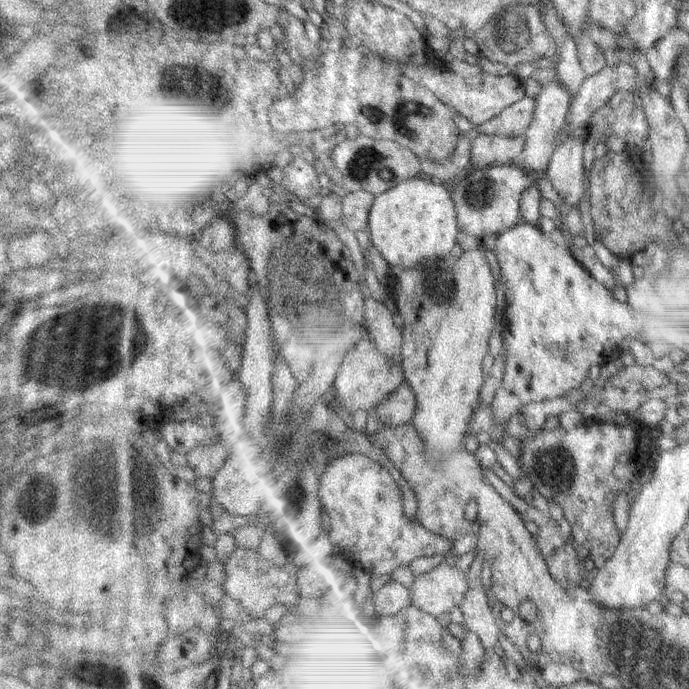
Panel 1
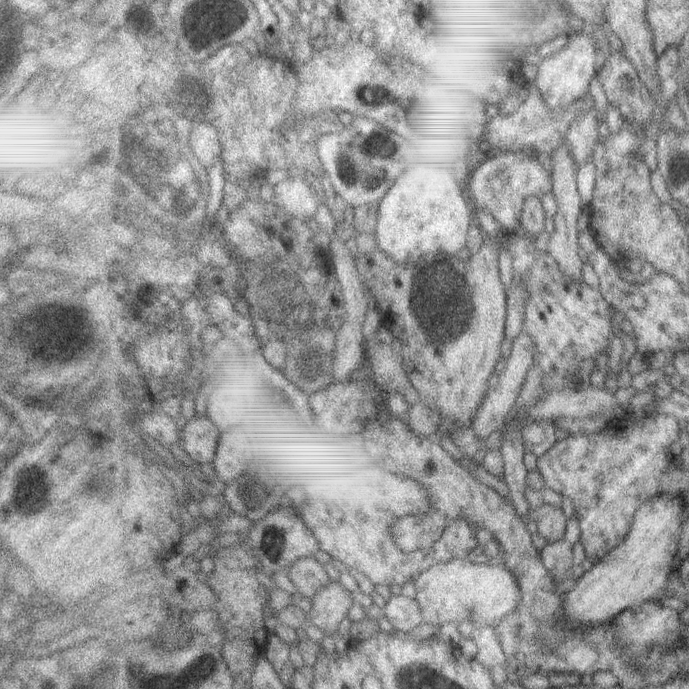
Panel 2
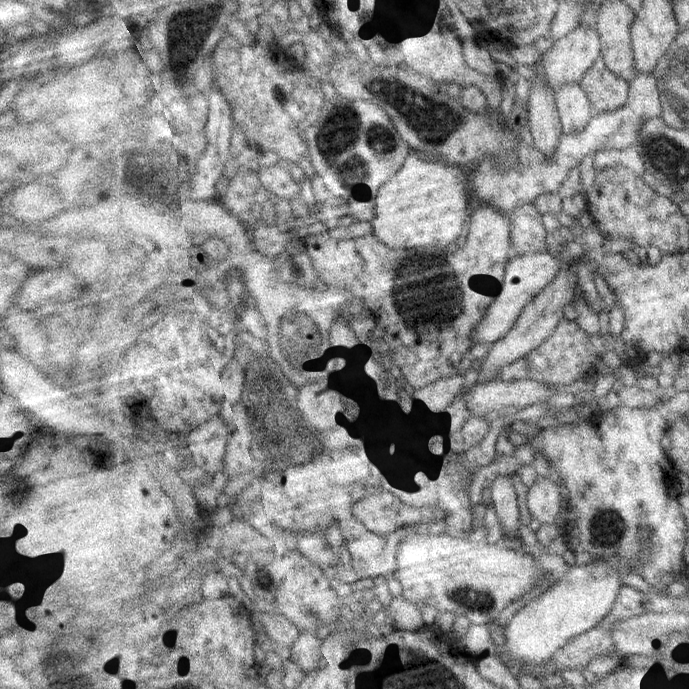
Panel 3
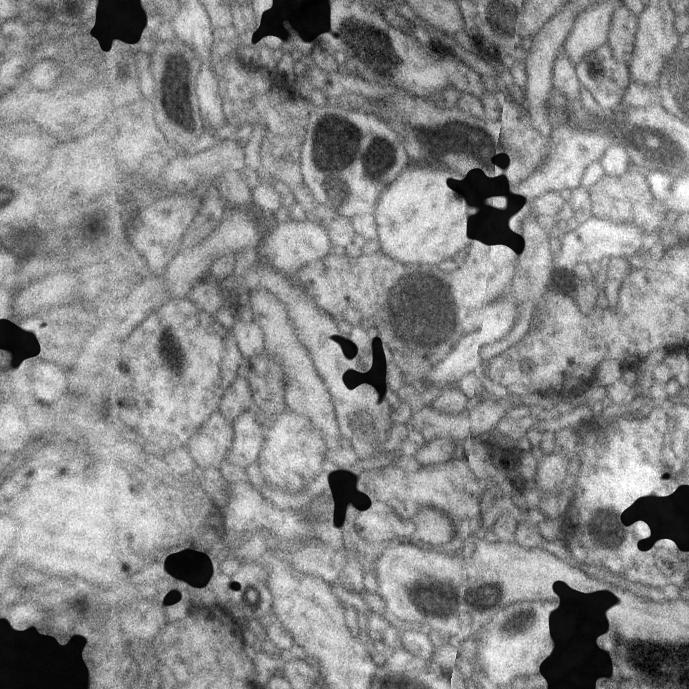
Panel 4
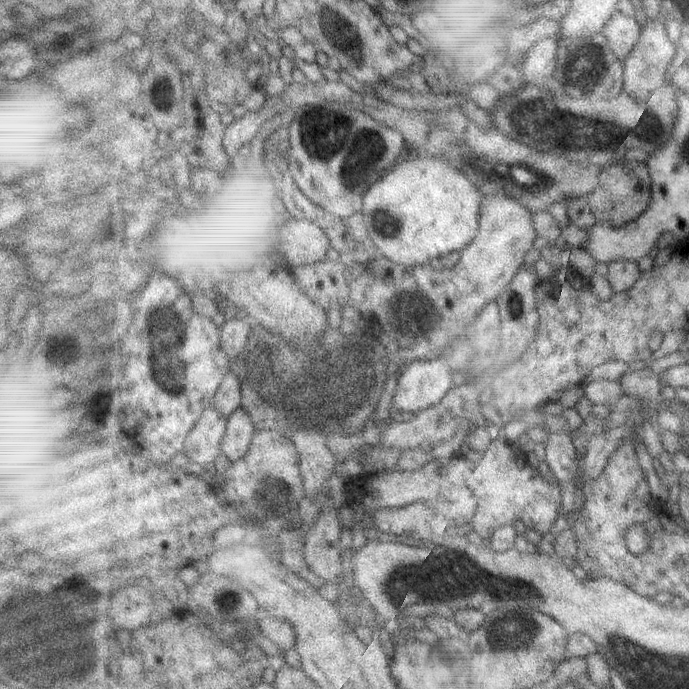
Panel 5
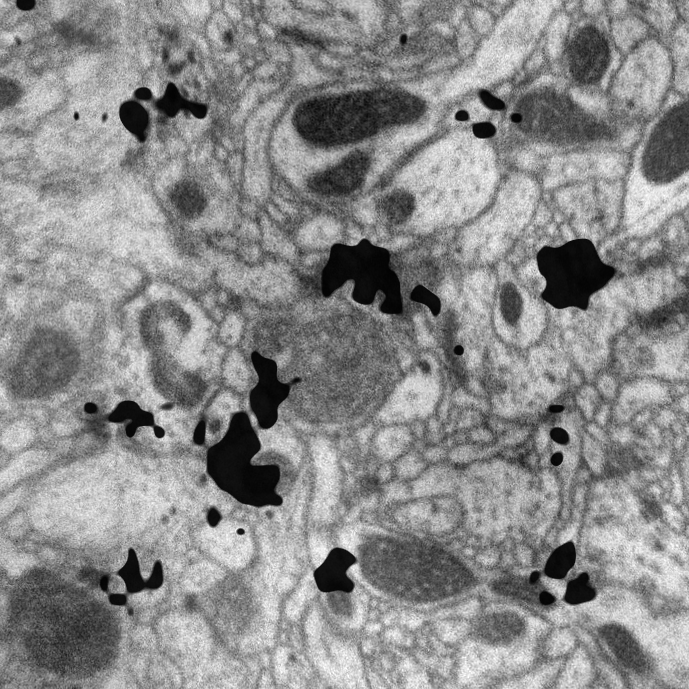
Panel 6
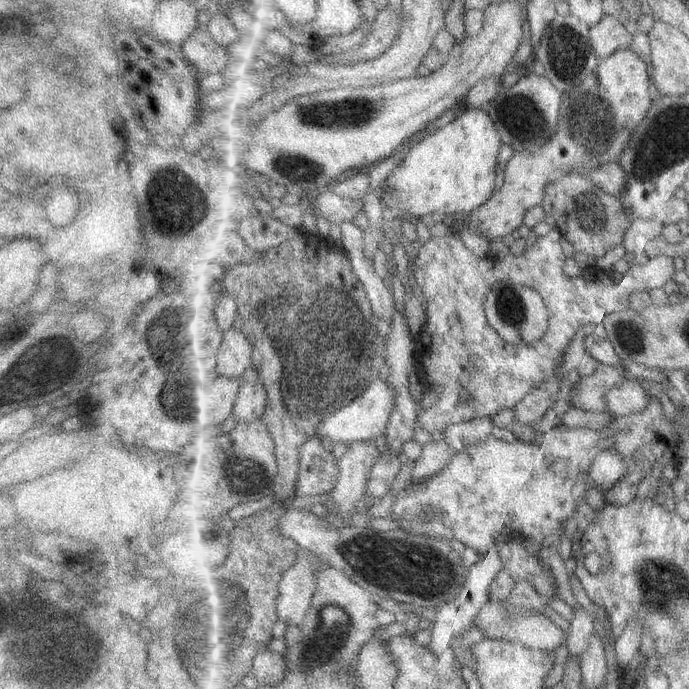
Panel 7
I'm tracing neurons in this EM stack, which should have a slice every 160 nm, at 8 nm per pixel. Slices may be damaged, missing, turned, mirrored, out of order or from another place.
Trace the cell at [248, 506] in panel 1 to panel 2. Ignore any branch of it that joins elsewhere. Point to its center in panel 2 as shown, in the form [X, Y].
[236, 451]

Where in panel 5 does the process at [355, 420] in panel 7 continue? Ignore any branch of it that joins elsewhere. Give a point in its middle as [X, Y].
[425, 384]

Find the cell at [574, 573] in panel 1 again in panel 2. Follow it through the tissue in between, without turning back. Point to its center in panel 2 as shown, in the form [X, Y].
[557, 557]

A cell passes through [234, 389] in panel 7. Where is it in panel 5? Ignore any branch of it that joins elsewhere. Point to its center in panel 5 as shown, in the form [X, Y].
[204, 444]

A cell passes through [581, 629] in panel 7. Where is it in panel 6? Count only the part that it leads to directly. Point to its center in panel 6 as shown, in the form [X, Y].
[580, 674]

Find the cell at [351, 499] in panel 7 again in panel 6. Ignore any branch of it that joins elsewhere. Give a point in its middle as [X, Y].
[389, 442]

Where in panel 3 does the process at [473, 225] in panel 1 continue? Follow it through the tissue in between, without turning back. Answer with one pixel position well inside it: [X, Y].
[536, 175]

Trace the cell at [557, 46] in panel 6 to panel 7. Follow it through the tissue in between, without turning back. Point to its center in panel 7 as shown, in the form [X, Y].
[541, 12]

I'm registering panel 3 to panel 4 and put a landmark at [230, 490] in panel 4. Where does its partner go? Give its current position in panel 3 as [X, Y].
[234, 488]

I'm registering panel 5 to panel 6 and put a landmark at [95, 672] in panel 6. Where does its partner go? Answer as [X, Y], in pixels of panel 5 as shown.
[70, 684]

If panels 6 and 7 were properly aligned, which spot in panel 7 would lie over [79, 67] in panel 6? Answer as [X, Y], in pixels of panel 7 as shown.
[42, 58]

